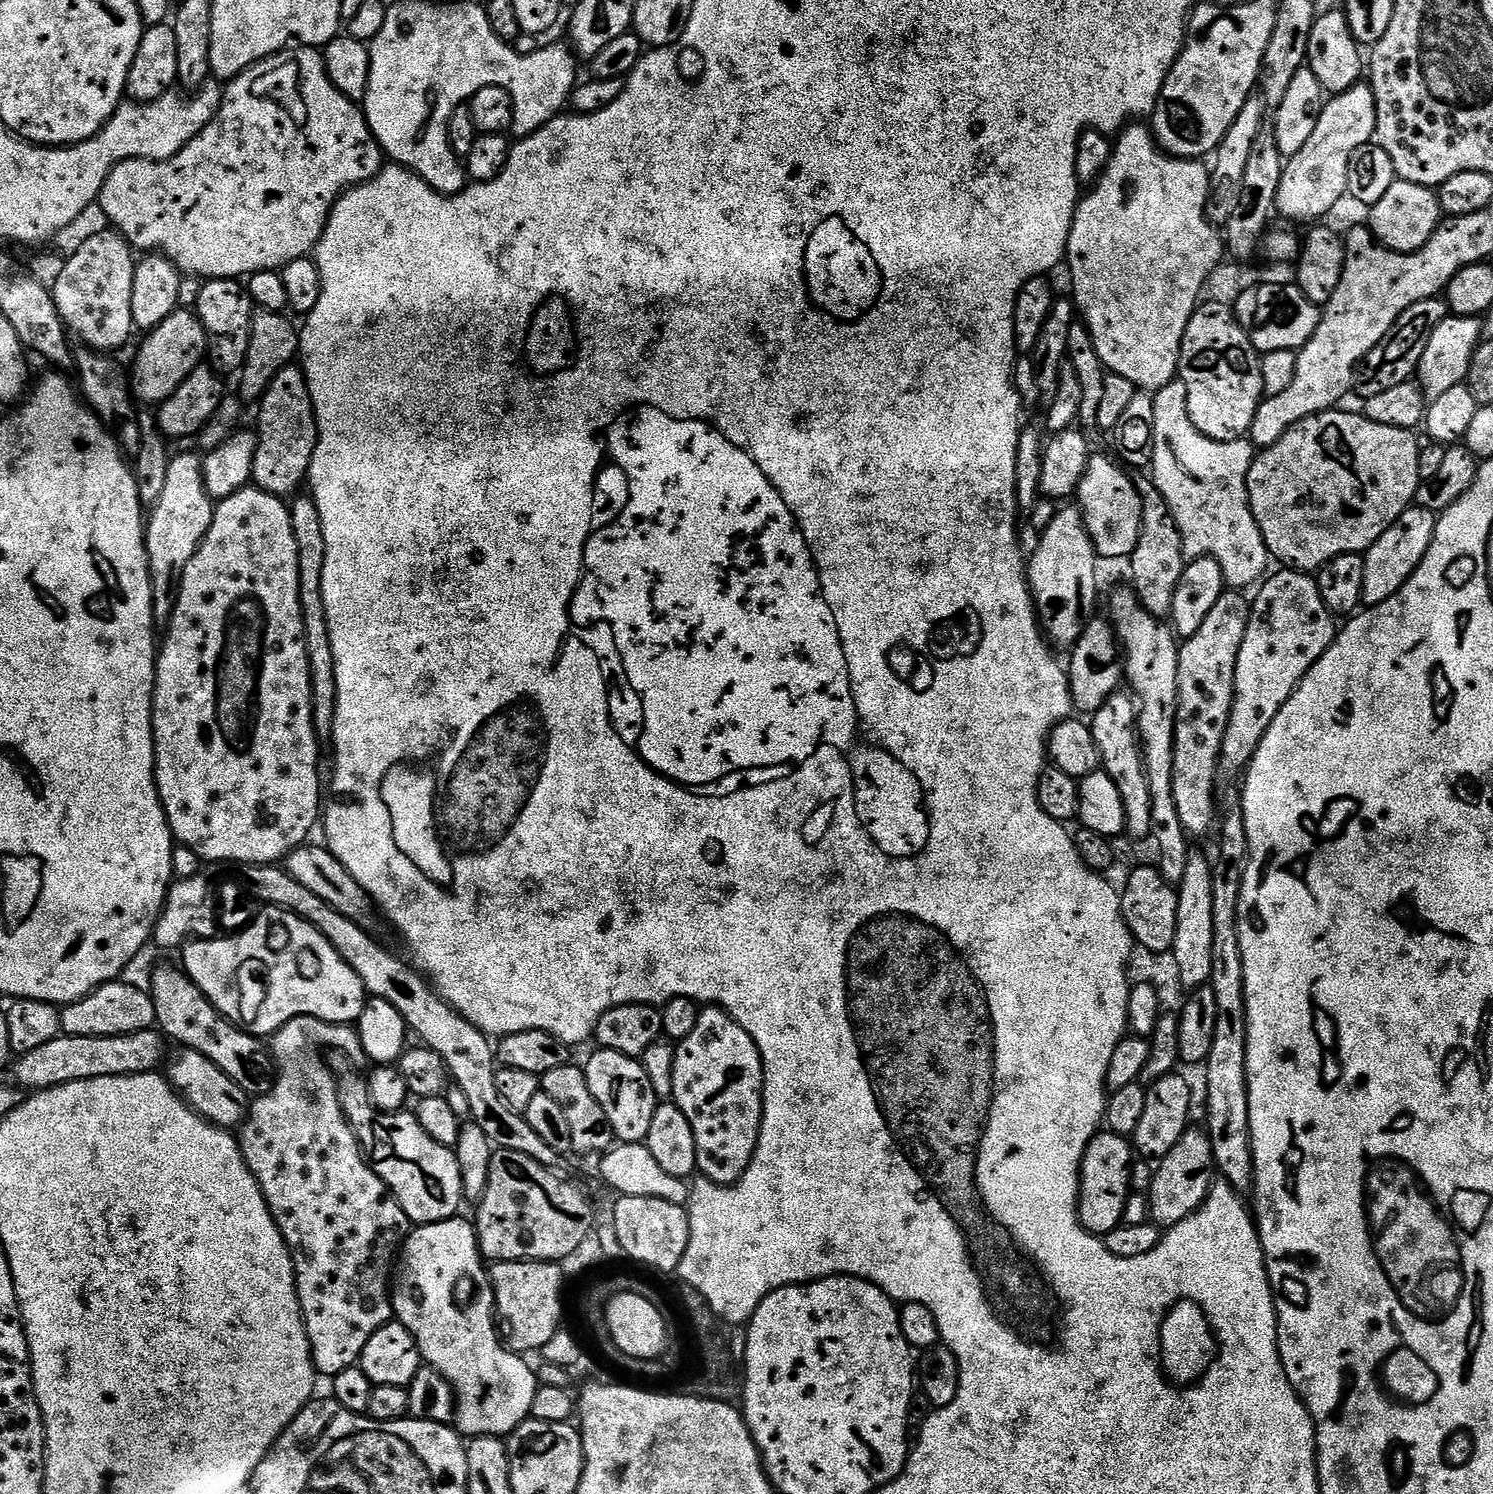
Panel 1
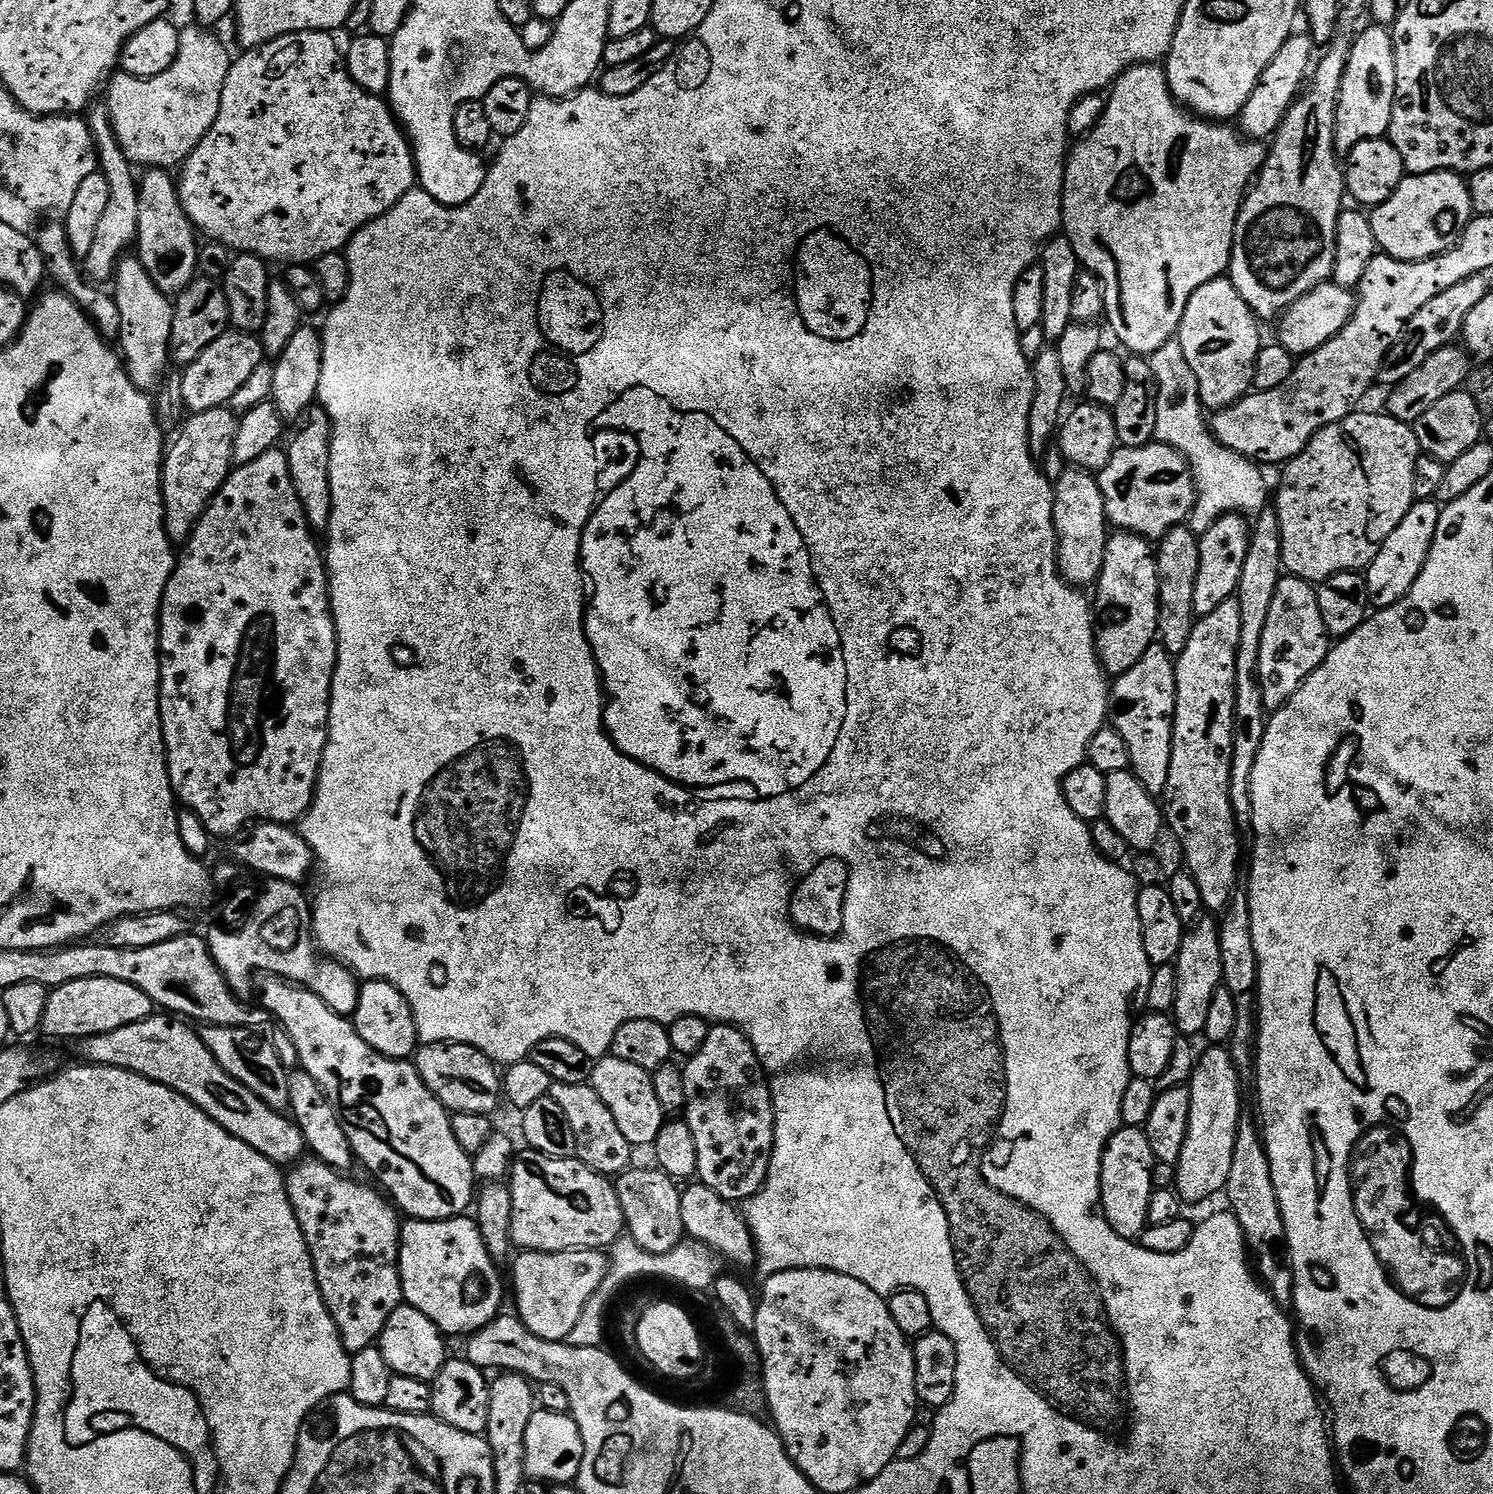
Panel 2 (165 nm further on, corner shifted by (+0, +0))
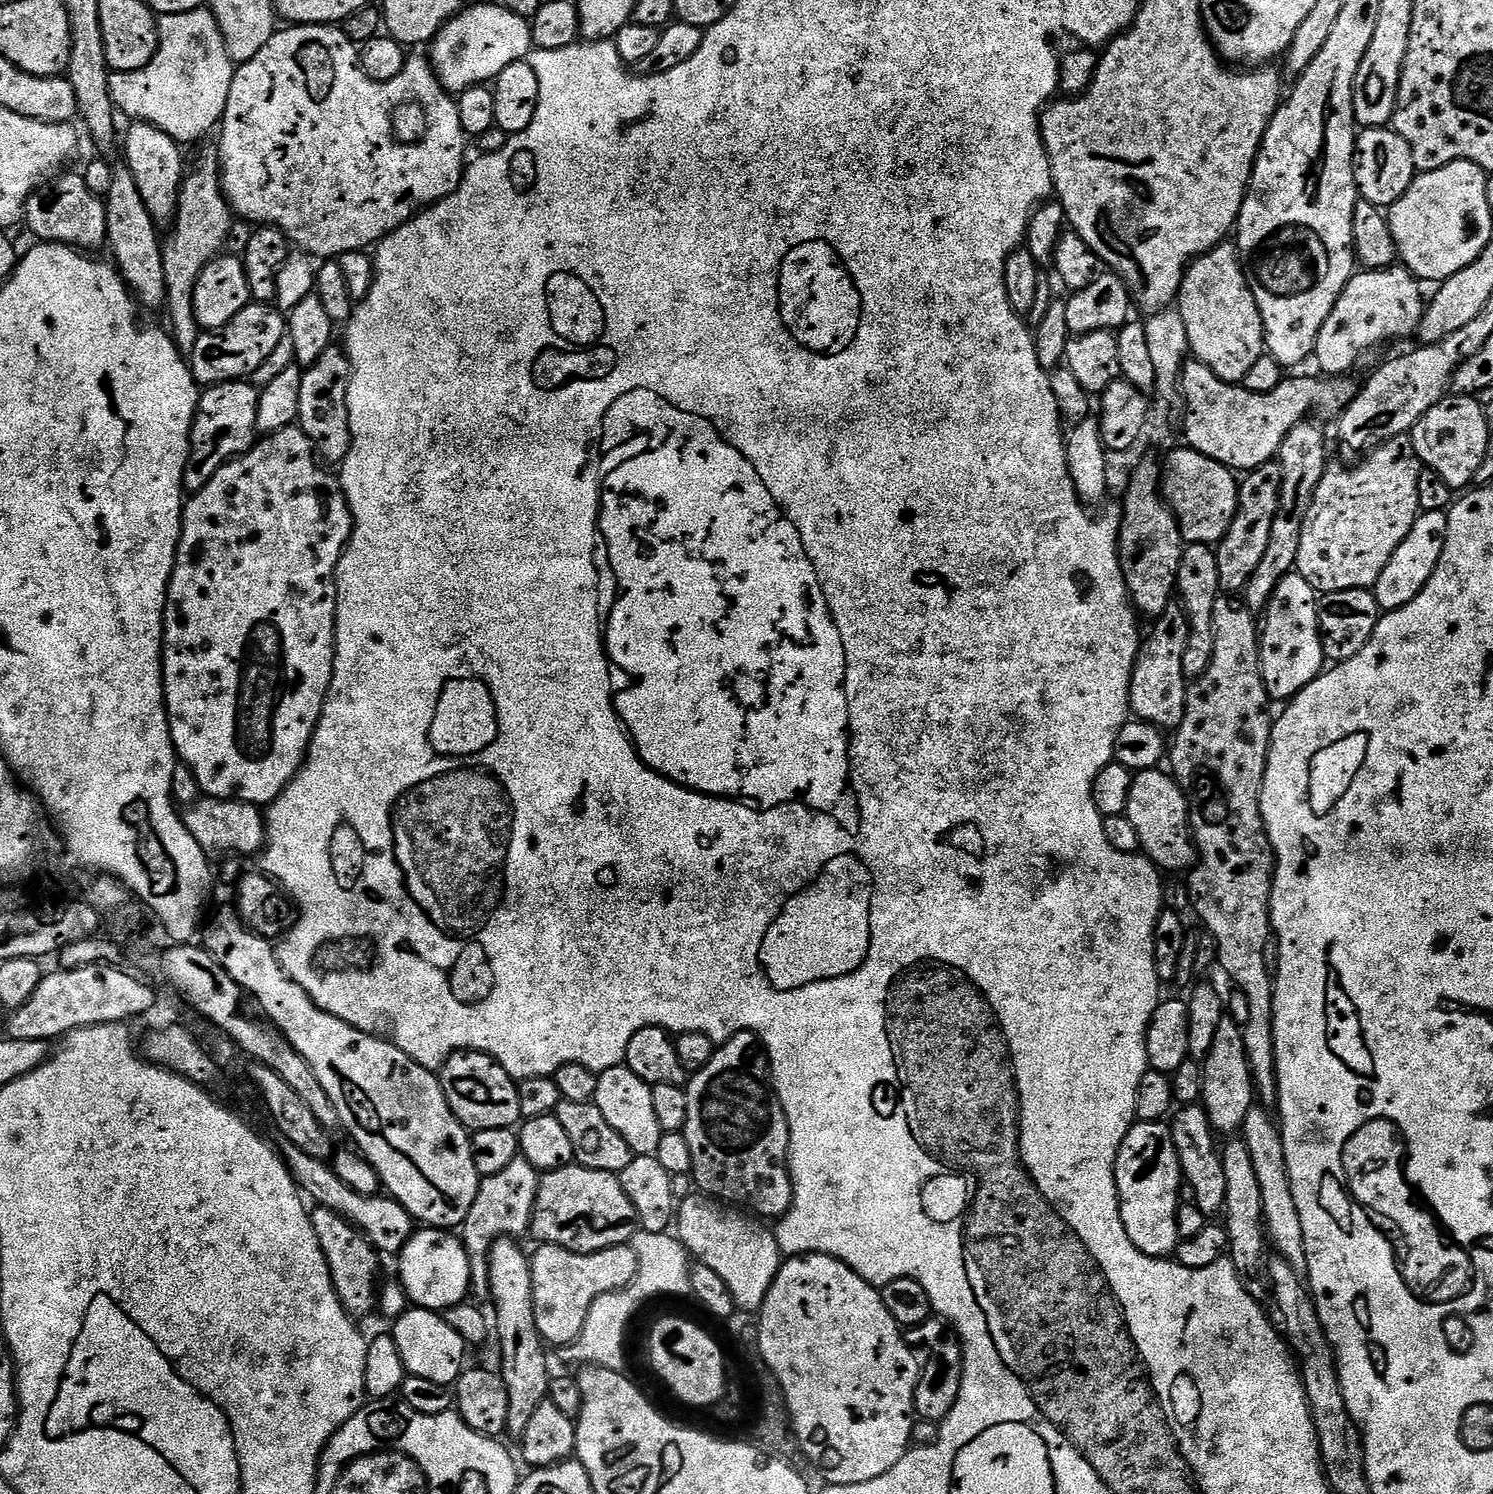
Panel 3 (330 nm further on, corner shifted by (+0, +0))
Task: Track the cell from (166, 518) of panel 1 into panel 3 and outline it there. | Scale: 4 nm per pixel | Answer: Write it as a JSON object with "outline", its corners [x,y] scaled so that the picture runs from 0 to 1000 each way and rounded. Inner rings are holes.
{"outline":[[[165,254],[152,254],[150,257],[143,257],[135,262],[123,315],[123,325],[127,330],[134,329],[135,325],[138,325],[138,323],[141,323],[141,320],[149,315],[150,311],[157,308],[159,305],[165,305],[171,297],[173,268],[174,260]]]}

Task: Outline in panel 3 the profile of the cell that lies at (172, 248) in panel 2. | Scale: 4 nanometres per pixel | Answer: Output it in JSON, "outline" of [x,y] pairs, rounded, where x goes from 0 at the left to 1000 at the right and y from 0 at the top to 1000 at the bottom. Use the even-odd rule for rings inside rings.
{"outline":[[[88,82],[85,84],[86,92],[82,92],[82,99],[83,96],[83,104],[84,106],[84,112],[90,116],[90,122],[92,122],[92,130],[95,130],[95,135],[98,135],[98,141],[100,141],[100,143],[105,149],[110,147],[115,148],[118,143],[118,139],[121,135],[121,126],[123,123],[125,112],[123,113],[123,104],[121,97],[118,96],[117,92],[114,92],[114,90],[111,90],[109,87],[106,87],[106,84],[102,83],[97,83],[96,82]]]}

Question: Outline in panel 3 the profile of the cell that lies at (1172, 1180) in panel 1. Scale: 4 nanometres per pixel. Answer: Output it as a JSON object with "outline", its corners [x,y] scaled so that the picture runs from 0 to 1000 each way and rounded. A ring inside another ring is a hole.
{"outline":[[[820,681],[818,684],[816,684],[816,689],[813,692],[813,698],[810,699],[810,703],[808,707],[806,707],[805,710],[805,714],[806,716],[806,733],[805,734],[805,740],[809,744],[809,748],[812,752],[812,756],[815,758],[819,759],[819,758],[825,758],[823,759],[828,759],[831,757],[833,752],[833,749],[835,747],[835,744],[837,744],[840,740],[840,729],[839,727],[839,714],[836,713],[836,709],[835,708],[835,697],[833,697],[833,689],[830,685],[827,685],[824,681]]]}

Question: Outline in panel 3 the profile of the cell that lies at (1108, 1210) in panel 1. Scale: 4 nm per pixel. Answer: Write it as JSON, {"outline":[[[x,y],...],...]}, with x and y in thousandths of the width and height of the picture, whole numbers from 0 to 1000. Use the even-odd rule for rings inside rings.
{"outline":[[[782,752],[758,753],[758,756],[752,762],[752,767],[747,773],[747,796],[750,803],[752,821],[754,821],[754,826],[765,839],[775,842],[782,842],[788,837],[791,829],[789,826],[788,811],[791,807],[792,785],[789,778],[789,770],[786,770],[786,762],[784,754]]]}

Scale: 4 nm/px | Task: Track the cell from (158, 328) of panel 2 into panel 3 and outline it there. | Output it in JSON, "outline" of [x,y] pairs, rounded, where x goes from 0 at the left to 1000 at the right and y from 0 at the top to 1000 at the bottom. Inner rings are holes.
{"outline":[[[84,111],[77,113],[76,122],[74,124],[72,131],[69,132],[69,135],[72,155],[72,165],[75,166],[74,173],[78,180],[80,181],[80,185],[94,207],[109,207],[113,195],[109,158],[104,156],[106,149],[100,143],[100,141],[98,141],[98,135],[95,135],[95,130],[92,130],[92,122],[90,122],[90,116]]]}

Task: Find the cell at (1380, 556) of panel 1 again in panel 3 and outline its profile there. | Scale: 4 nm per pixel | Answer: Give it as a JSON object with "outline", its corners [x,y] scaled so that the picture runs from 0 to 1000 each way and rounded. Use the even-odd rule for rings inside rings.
{"outline":[[[953,343],[948,346],[947,352],[944,352],[944,357],[939,360],[939,365],[931,371],[931,376],[928,376],[928,382],[923,384],[921,392],[922,402],[925,410],[933,410],[950,400],[952,392],[958,390],[958,384],[963,379],[963,373],[966,373],[966,368],[969,365],[969,355],[970,354],[970,343]]]}

